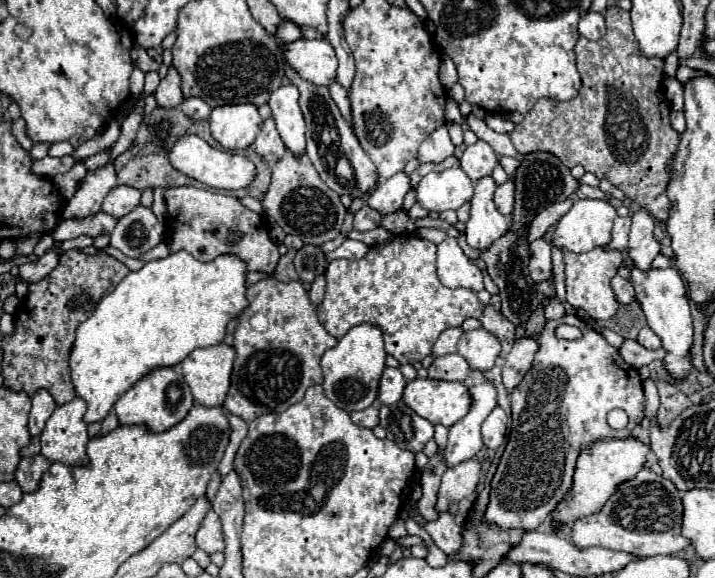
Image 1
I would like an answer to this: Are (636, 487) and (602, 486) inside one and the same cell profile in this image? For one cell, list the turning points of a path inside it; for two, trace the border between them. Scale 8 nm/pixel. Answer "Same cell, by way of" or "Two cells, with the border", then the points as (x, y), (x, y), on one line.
Two cells, with the border (569, 538), (575, 520), (599, 512), (603, 504), (615, 493), (616, 487), (621, 482), (634, 478), (644, 467)

